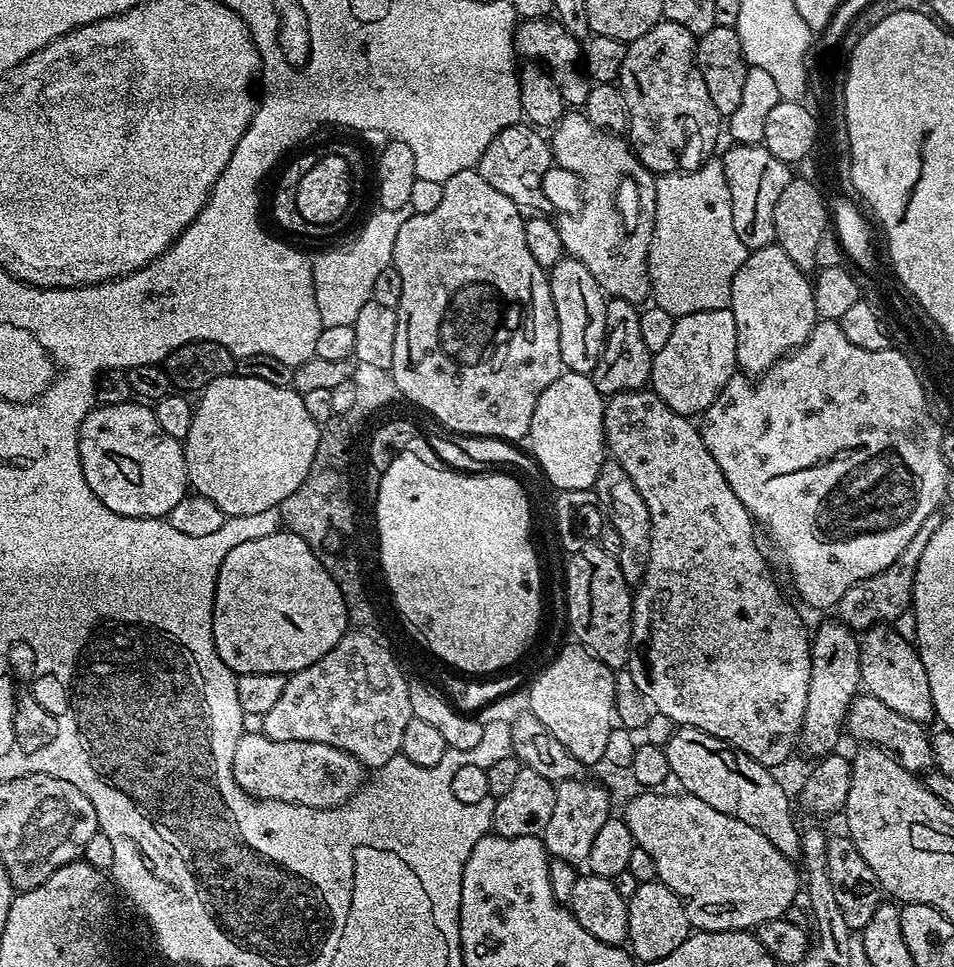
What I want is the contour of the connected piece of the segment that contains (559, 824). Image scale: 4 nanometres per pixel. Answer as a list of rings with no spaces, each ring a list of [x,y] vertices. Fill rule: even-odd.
[[[584,778],[562,780],[556,784],[554,810],[550,813],[550,822],[542,833],[544,849],[552,860],[565,860],[575,866],[587,861],[594,837],[610,815],[608,792],[600,784],[587,784]]]

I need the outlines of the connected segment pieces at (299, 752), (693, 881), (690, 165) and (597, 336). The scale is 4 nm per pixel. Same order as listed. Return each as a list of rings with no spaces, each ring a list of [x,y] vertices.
[[[245,731],[237,739],[232,773],[241,790],[257,800],[281,800],[307,808],[338,808],[361,787],[362,765],[349,752],[322,742],[278,742],[263,731]]]
[[[644,790],[639,794],[641,796],[636,796],[632,801],[628,804],[628,813],[626,813],[626,819],[628,822],[628,829],[630,830],[630,834],[632,835],[632,839],[635,840],[637,848],[641,848],[642,850],[646,850],[646,854],[650,856],[654,860],[654,866],[656,867],[656,879],[660,881],[661,884],[664,884],[671,890],[676,897],[684,904],[684,909],[686,910],[686,914],[688,915],[688,923],[691,925],[693,929],[702,931],[702,932],[729,932],[731,930],[748,930],[753,926],[758,926],[761,924],[763,920],[779,920],[781,917],[785,915],[784,912],[788,907],[791,906],[792,903],[796,900],[796,891],[800,892],[802,888],[802,880],[799,876],[796,877],[796,868],[791,859],[782,855],[778,850],[774,850],[774,846],[770,846],[770,842],[766,842],[766,838],[762,838],[762,834],[758,834],[758,830],[753,830],[752,827],[746,826],[746,822],[738,822],[738,818],[730,818],[730,814],[722,814],[722,810],[714,810],[714,806],[706,806],[706,802],[702,802],[702,798],[694,798],[693,796],[689,796],[687,794],[679,794],[680,796],[675,796],[674,793],[668,791],[660,791],[660,790]]]
[[[661,19],[642,38],[631,41],[626,50],[626,58],[622,61],[622,70],[618,87],[624,96],[625,110],[628,114],[626,129],[630,147],[636,159],[655,174],[676,174],[693,172],[704,165],[705,160],[713,155],[716,139],[722,136],[722,117],[714,110],[714,102],[710,102],[710,93],[706,91],[706,82],[702,82],[702,74],[696,65],[697,37],[686,30],[686,26],[678,26],[678,22]]]
[[[563,258],[550,269],[550,294],[554,298],[554,314],[558,318],[558,346],[562,354],[565,369],[570,372],[586,372],[591,374],[604,348],[604,331],[606,330],[606,296],[601,292],[598,282],[582,266],[582,262],[571,258]]]

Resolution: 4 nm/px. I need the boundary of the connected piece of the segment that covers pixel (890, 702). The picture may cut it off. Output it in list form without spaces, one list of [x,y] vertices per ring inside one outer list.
[[[878,624],[861,635],[859,666],[861,685],[869,695],[920,725],[933,723],[936,711],[930,694],[930,678],[926,678],[926,666],[922,666],[915,643],[902,638],[892,626]]]

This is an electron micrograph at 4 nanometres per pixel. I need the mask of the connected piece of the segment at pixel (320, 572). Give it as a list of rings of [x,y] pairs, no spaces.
[[[277,530],[266,538],[242,542],[242,546],[234,546],[234,550],[230,550],[230,554],[226,554],[216,579],[216,597],[212,607],[212,641],[216,647],[218,658],[222,658],[222,662],[226,662],[226,666],[230,666],[232,672],[242,676],[258,674],[259,672],[278,672],[281,674],[300,672],[303,668],[310,666],[318,658],[322,658],[327,654],[343,638],[344,633],[349,631],[349,628],[347,607],[338,586],[334,582],[334,578],[326,572],[322,563],[314,556],[313,550],[310,550],[310,546],[298,534],[289,530]]]

